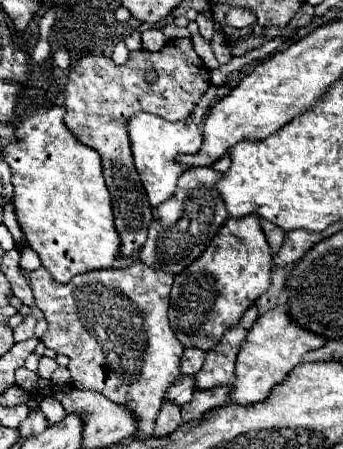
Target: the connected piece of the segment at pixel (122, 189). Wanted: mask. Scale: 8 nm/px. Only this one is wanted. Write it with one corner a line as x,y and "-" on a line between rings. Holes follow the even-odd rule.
171,39
165,43
163,49
159,51
131,51
129,59
125,65
115,65
111,57
107,55
87,55
75,61
69,69
69,79
65,87
65,125
67,129
87,147
95,149
101,155
103,161
103,175
107,181
107,187
111,191
113,199
113,211
115,211
115,227
121,235
121,253
119,255
131,255
137,251
145,241
147,241
147,227
151,223
151,205
147,201
145,189
141,187
141,179
137,175
135,163
133,163
133,153
131,153
131,143
129,143
129,133
127,133
127,123
129,117
135,115
137,111
149,111
153,115
159,115
163,119
171,121
181,121
187,119
197,105
197,101
203,97
203,93
209,87
209,73
201,61
201,57
195,53
191,39
-
149,71
157,73
157,81
149,83
145,75

